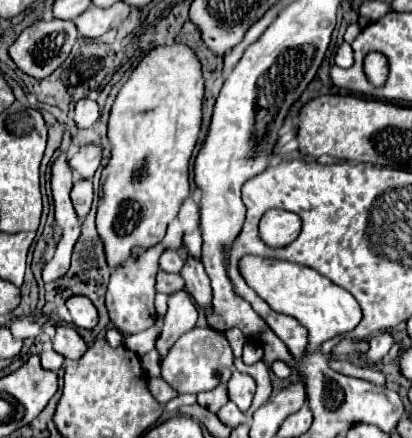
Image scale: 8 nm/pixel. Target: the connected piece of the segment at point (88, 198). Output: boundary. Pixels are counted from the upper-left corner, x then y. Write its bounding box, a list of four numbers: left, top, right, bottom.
[71,179,93,219]

